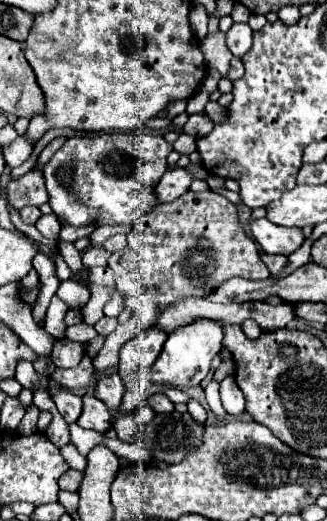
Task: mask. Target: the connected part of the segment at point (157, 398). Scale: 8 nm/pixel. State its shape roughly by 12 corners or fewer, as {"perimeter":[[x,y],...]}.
{"perimeter":[[158,393],[148,399],[156,413],[172,413],[174,403]]}

